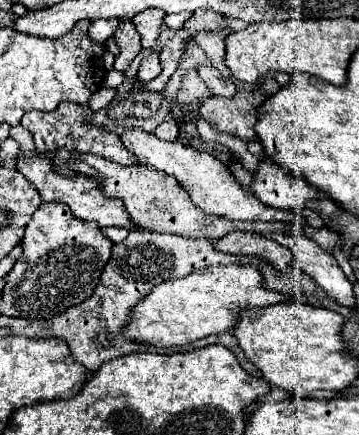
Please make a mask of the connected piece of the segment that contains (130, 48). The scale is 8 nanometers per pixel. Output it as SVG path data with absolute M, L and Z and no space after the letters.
M125 19L119 23L113 39L117 41L121 53L119 57L115 59L115 69L117 71L125 71L125 65L131 65L131 61L135 59L135 55L143 49L141 43L139 43L139 33L135 29L135 25L131 23L131 19Z

